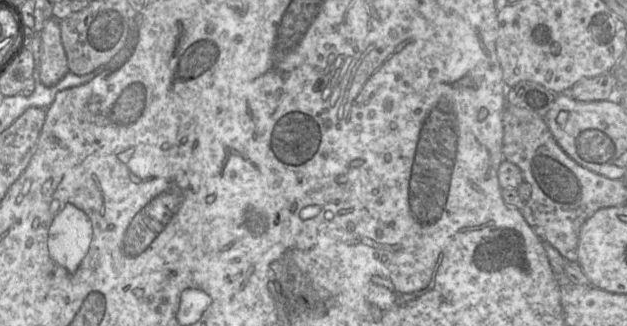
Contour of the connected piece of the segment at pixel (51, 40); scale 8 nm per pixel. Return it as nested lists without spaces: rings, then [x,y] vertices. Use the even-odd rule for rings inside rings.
[[[49,19],[40,32],[40,80],[43,85],[51,87],[60,82],[70,71],[60,34],[60,22]]]

